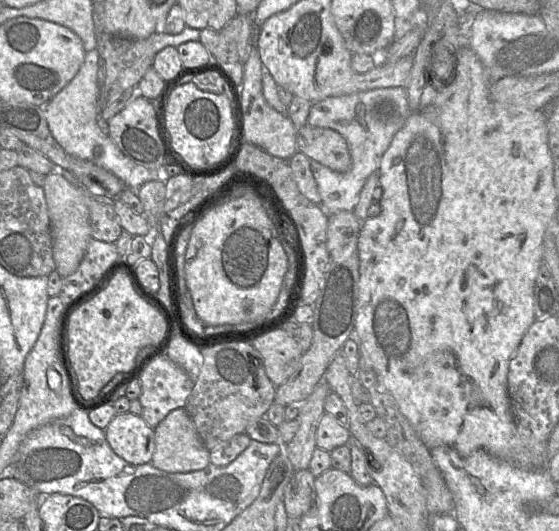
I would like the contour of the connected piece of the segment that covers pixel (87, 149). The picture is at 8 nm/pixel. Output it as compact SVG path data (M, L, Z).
M95 48L87 51L84 62L74 78L44 106L45 118L51 135L58 145L68 154L93 162L94 164L108 170L118 177L128 189L138 190L143 184L149 181L166 181L166 179L170 177L164 177L164 166L161 171L153 171L135 164L120 151L118 146L109 136L101 134L97 126L97 120L101 116L101 109L99 109L100 89L98 85L98 72L100 66L101 59L97 49Z

